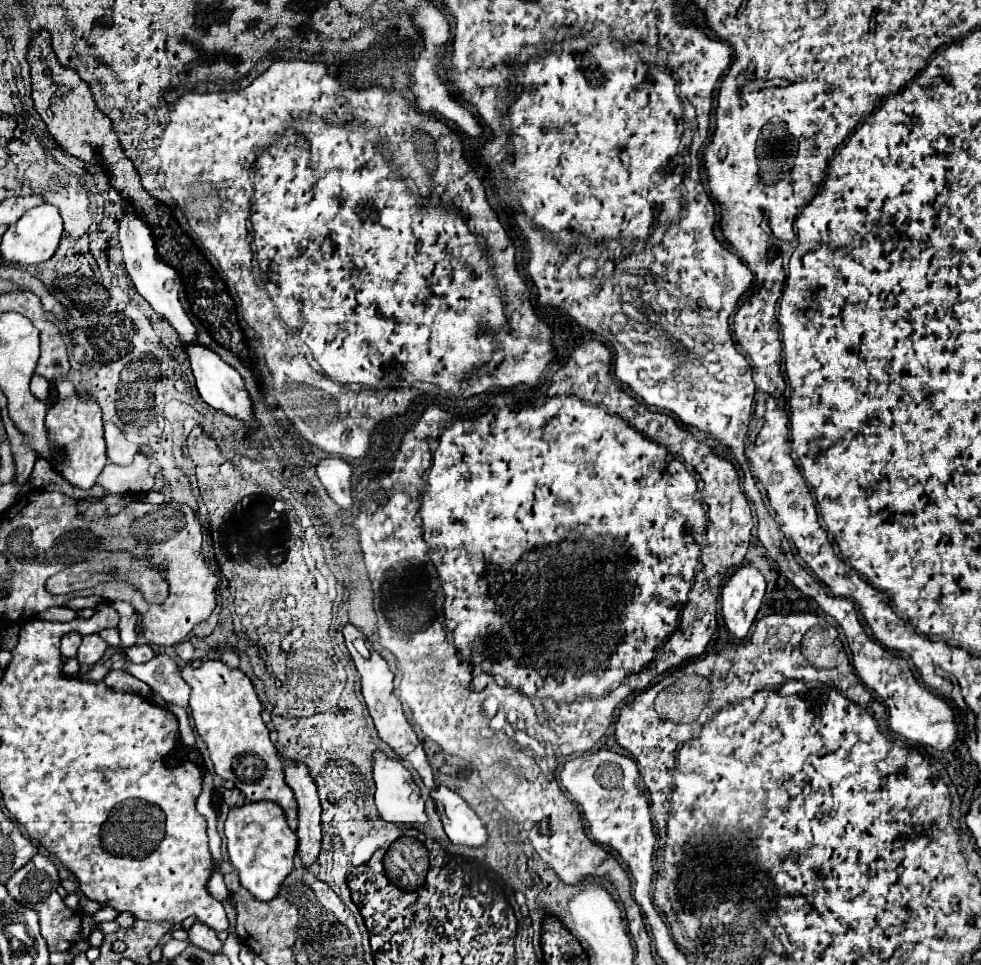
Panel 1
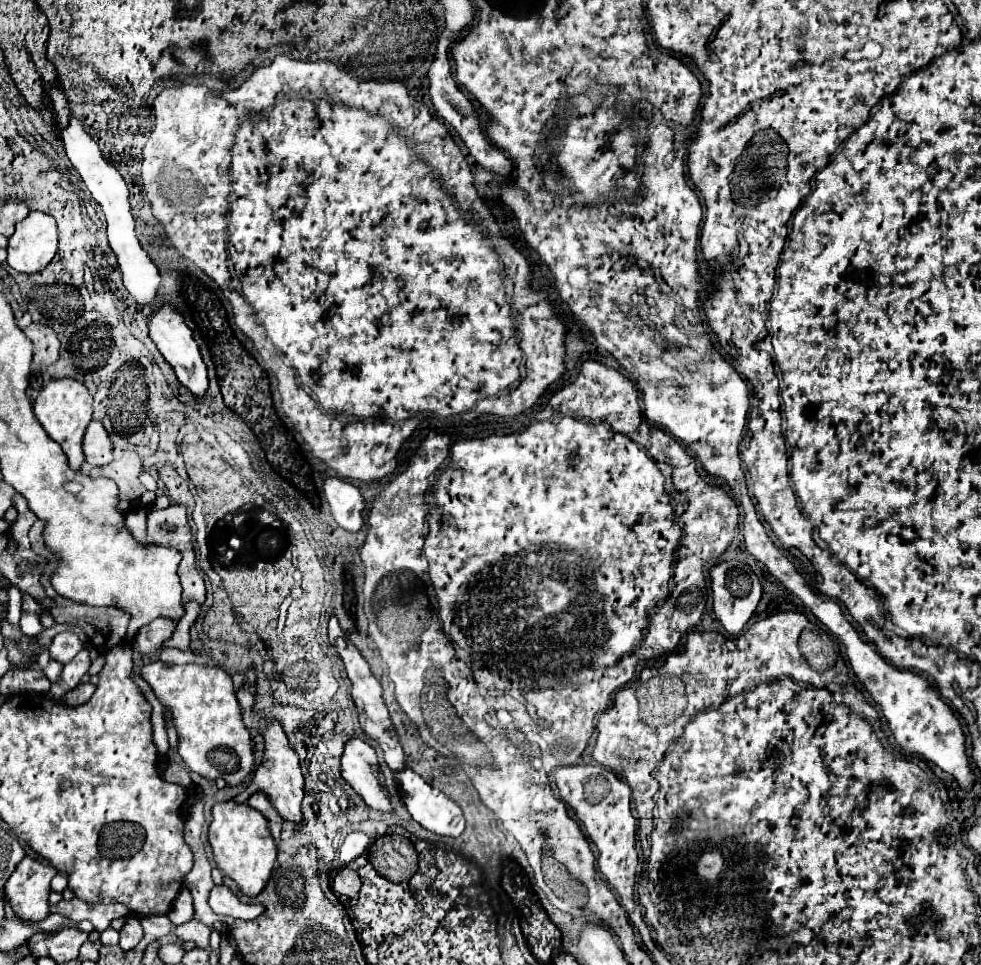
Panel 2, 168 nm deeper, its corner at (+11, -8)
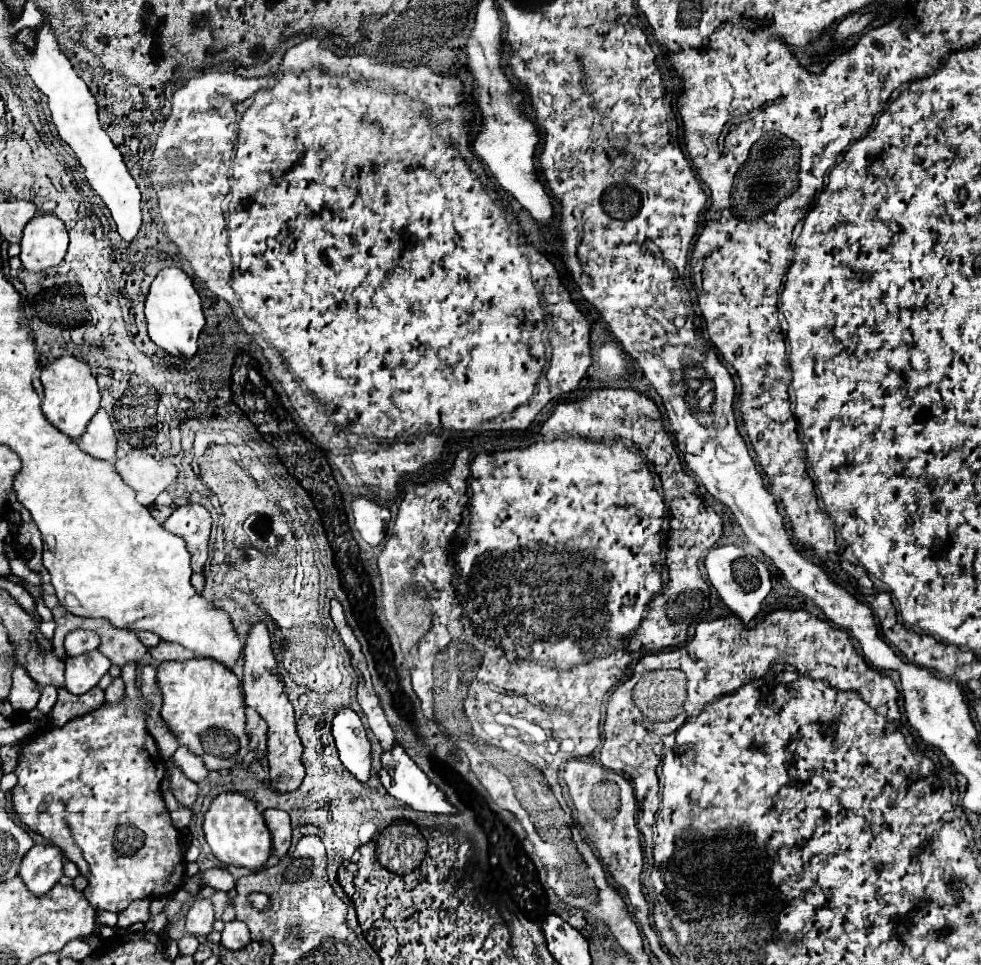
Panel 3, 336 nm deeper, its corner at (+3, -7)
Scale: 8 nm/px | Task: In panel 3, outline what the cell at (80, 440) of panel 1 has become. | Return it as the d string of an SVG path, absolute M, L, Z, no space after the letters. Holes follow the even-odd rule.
M62 355L44 365L40 371L40 383L44 385L42 411L46 419L68 437L78 439L100 407L100 391L90 367L74 355Z

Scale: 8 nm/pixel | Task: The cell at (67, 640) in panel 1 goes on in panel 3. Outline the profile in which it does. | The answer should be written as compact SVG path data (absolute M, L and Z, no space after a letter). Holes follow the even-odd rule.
M72 631L66 637L64 645L66 645L68 655L80 655L80 653L94 651L100 645L100 637L96 633L90 633L90 631Z

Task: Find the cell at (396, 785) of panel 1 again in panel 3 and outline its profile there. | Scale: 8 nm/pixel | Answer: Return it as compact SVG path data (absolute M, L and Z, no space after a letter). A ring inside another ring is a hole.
M350 707L338 709L332 721L332 735L344 767L362 783L370 777L370 741L356 711Z

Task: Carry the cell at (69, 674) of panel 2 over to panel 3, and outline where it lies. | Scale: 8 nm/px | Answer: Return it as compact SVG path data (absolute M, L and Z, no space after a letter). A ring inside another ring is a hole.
M98 651L82 653L78 657L66 659L66 689L70 693L82 695L100 683L100 679L110 669L108 657L102 657Z

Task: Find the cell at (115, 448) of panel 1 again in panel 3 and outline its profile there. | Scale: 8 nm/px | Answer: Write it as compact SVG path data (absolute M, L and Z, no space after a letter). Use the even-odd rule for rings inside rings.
M98 409L98 413L90 419L90 425L78 439L78 447L96 459L110 461L114 457L116 435L108 419L108 413L104 409Z

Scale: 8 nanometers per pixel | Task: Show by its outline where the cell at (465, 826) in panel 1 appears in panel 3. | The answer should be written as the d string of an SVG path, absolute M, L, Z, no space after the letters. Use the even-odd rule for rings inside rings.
M394 743L394 749L390 751L384 751L382 753L382 769L378 771L378 777L380 777L380 783L386 787L386 791L406 803L408 807L416 809L416 811L426 811L426 813L458 813L458 809L446 801L444 793L434 785L430 783L430 779L422 773L422 769L406 755L406 751Z

